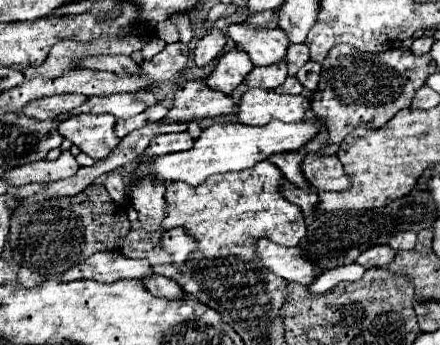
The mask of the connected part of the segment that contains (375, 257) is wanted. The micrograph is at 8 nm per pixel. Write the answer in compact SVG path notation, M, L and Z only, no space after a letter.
M377 245L377 247L371 247L367 251L363 251L357 259L359 265L363 265L365 269L369 267L387 267L391 263L391 259L395 259L397 251L391 249L389 245Z

